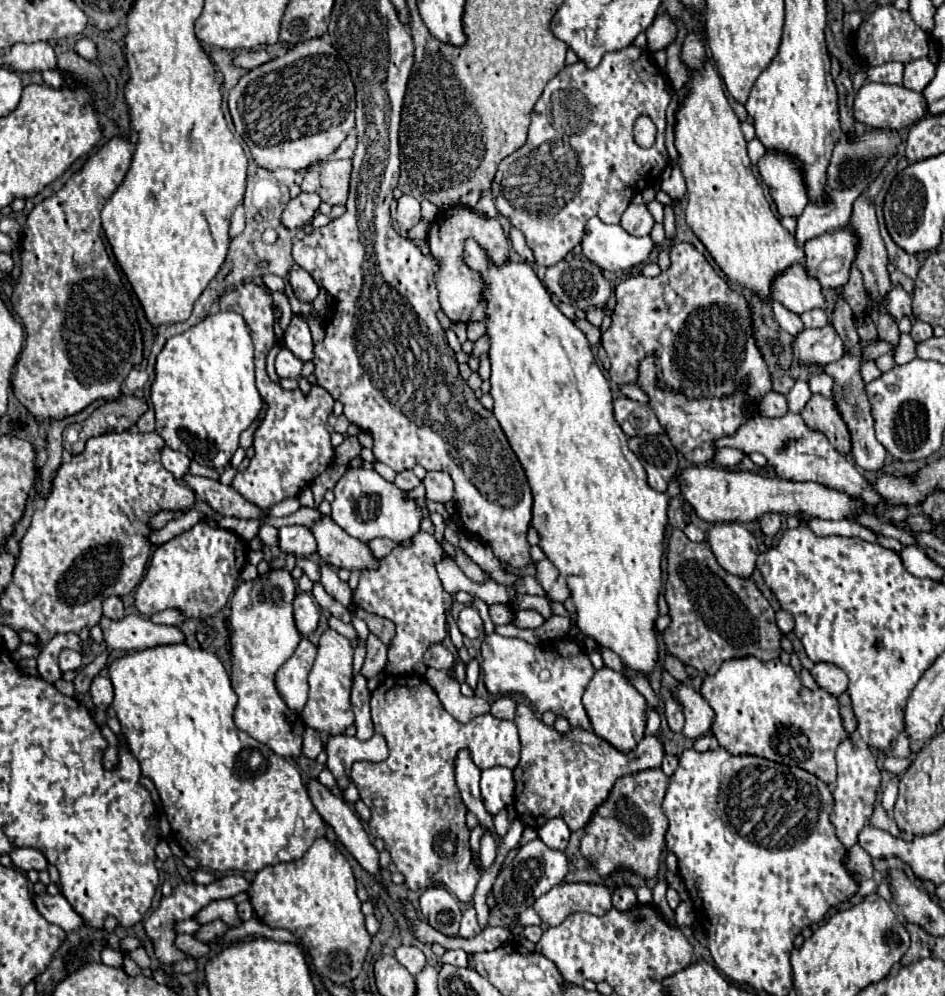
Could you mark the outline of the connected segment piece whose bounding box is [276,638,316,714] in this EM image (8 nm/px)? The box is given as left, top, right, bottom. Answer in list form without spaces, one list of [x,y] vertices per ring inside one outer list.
[[[302,638],[294,654],[284,662],[284,666],[276,674],[276,686],[282,700],[288,704],[290,710],[302,712],[308,700],[308,682],[306,676],[316,658],[316,644],[308,638]]]

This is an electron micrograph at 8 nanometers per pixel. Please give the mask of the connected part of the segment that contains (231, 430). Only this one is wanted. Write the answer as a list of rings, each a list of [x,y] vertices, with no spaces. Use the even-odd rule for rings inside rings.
[[[216,312],[190,330],[168,338],[156,360],[156,380],[150,400],[156,412],[156,432],[168,448],[186,454],[202,466],[224,470],[238,450],[240,434],[256,420],[262,408],[262,398],[254,382],[254,346],[244,318],[238,312]]]

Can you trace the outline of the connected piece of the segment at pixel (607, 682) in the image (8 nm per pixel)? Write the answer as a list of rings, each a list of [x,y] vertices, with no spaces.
[[[600,668],[596,670],[594,678],[590,680],[586,692],[584,692],[584,708],[590,716],[594,734],[610,742],[614,748],[628,752],[632,750],[642,738],[646,728],[646,700],[644,696],[624,678],[622,672],[616,672],[612,668]]]

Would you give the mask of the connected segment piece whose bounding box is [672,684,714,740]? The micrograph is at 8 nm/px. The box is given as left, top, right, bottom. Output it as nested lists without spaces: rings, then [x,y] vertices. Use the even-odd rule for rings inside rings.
[[[678,684],[672,688],[672,698],[684,708],[684,736],[690,740],[700,738],[702,734],[706,734],[712,726],[712,718],[714,718],[714,710],[708,706],[708,702],[692,688],[688,688],[686,684]]]

